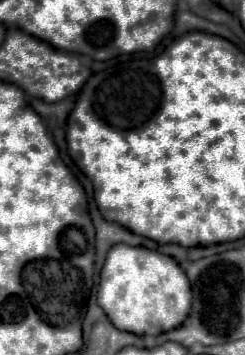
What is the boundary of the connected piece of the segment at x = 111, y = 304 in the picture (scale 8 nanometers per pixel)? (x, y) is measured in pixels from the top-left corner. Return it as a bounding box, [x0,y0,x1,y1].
[97,244,193,334]

